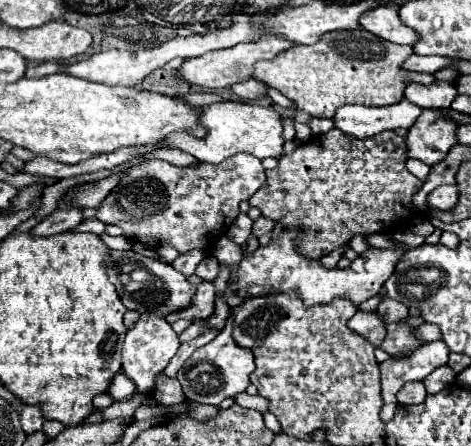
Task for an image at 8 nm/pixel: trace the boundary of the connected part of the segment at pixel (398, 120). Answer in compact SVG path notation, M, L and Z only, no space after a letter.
M402 100L384 108L368 108L368 106L342 106L334 114L334 128L350 138L368 138L382 130L410 128L420 116L422 108Z

